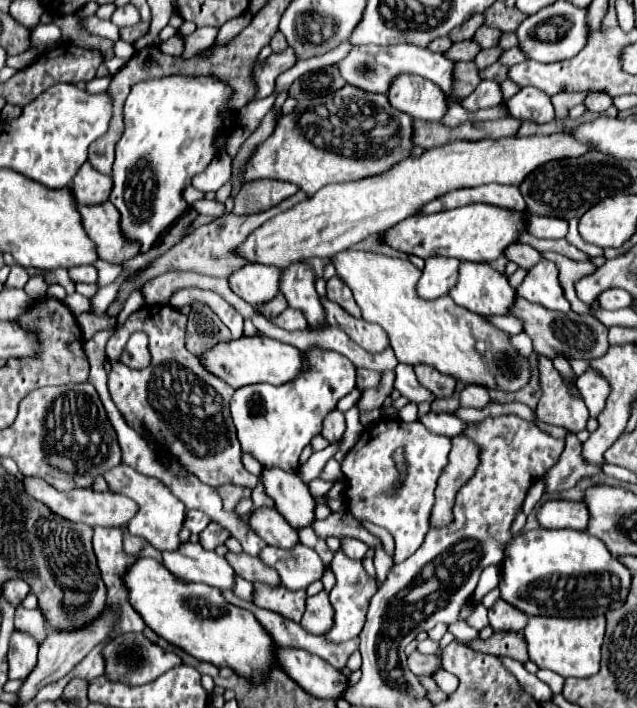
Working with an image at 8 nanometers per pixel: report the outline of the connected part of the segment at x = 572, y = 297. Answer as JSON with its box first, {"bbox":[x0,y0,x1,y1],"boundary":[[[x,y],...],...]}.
{"bbox":[543,252,597,314],"boundary":[[[543,252],[543,256],[557,264],[559,280],[563,282],[563,290],[567,294],[567,300],[571,302],[571,310],[577,314],[591,314],[593,308],[579,300],[579,296],[575,292],[575,282],[579,282],[585,276],[591,276],[597,270],[597,266],[593,262],[575,262],[561,254],[555,254],[555,252]]]}

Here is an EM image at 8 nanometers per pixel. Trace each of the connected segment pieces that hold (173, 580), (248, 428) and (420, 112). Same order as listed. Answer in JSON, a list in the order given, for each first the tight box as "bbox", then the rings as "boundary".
[{"bbox":[127,558,281,684],"boundary":[[[137,558],[127,572],[129,600],[145,624],[193,658],[215,664],[217,668],[227,666],[251,684],[263,684],[275,668],[281,668],[275,640],[249,610],[229,604],[217,588],[185,582],[153,558]]]},{"bbox":[231,350,355,472],"boundary":[[[329,350],[305,352],[305,374],[283,386],[251,384],[235,390],[231,398],[231,418],[243,454],[251,454],[265,468],[297,472],[301,450],[321,432],[323,418],[337,402],[355,388],[355,366],[351,360]]]},{"bbox":[387,74,449,120],"boundary":[[[413,74],[399,76],[391,84],[387,96],[391,106],[403,110],[415,120],[443,120],[449,110],[449,100],[445,98],[445,92],[429,80]]]}]

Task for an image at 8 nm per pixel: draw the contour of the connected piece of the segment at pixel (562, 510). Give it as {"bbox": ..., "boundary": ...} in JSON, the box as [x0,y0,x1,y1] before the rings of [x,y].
{"bbox":[539,500,589,530],"boundary":[[[549,500],[539,510],[539,522],[545,528],[587,530],[587,526],[589,526],[589,510],[587,510],[585,502]]]}

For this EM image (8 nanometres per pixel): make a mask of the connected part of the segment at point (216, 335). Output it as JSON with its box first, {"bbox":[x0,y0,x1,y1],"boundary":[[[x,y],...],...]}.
{"bbox":[185,302,231,358],"boundary":[[[201,302],[191,304],[191,314],[187,322],[187,338],[185,338],[187,350],[201,358],[207,350],[211,350],[223,340],[231,340],[231,332],[217,318],[217,314]]]}

